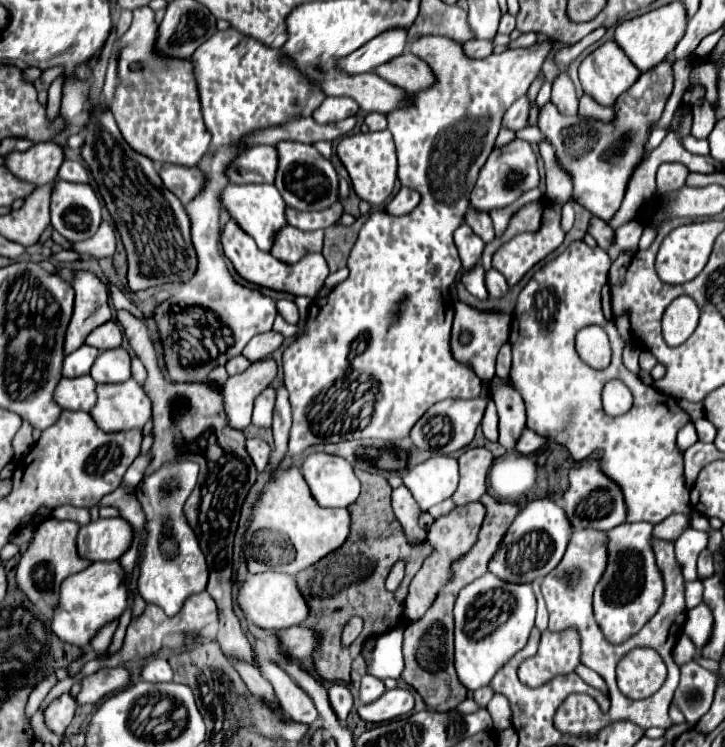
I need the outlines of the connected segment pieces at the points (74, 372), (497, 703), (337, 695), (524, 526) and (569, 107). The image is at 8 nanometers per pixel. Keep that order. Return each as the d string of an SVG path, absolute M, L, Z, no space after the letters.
M83 344L79 350L69 354L63 362L63 376L65 378L75 378L75 376L85 376L89 374L99 350Z
M495 694L491 698L491 702L487 704L487 710L489 710L491 718L493 718L493 726L495 728L505 730L505 728L511 726L511 710L509 710L509 702L507 702L505 696Z
M333 684L329 688L329 702L331 702L331 708L335 710L335 716L339 718L339 722L345 724L347 714L353 706L353 696L351 696L349 688L345 684Z
M549 498L533 500L517 514L507 534L501 538L501 546L487 568L491 574L505 582L529 584L537 578L547 576L561 562L571 532L571 524L561 506L557 506Z
M561 72L559 78L553 82L553 94L551 94L551 102L559 108L561 114L565 116L575 116L577 108L579 108L579 100L575 96L575 86L571 82L571 78Z

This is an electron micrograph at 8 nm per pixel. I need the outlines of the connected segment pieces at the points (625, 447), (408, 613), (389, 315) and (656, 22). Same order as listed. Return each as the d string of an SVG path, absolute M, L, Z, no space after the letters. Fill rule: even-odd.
M583 240L569 244L569 248L559 254L555 260L547 262L539 268L527 286L521 290L517 308L513 312L511 322L511 336L509 342L513 346L513 366L511 366L511 380L515 382L517 392L523 396L527 406L527 426L537 432L539 436L559 442L565 446L575 462L587 460L595 454L601 462L601 470L607 478L615 480L615 484L623 490L623 500L627 502L627 522L651 522L659 524L671 514L689 514L691 502L689 492L685 488L685 474L683 474L683 454L677 448L677 432L683 428L689 418L677 406L677 402L657 392L653 386L645 386L633 372L629 372L621 362L621 352L625 342L621 340L611 312L611 288L609 288L609 266L611 260L603 248L589 248ZM589 324L601 324L601 328L609 334L613 360L605 370L593 370L575 354L575 334ZM621 378L627 382L629 390L633 392L633 408L623 414L621 418L611 418L603 412L601 406L601 390L605 382Z
M469 502L465 506L455 506L449 514L439 516L431 528L427 530L427 542L431 544L431 554L423 560L419 572L413 576L409 584L409 594L405 598L405 618L407 620L417 620L425 614L425 610L433 604L439 588L451 578L451 564L459 560L463 554L469 552L469 548L475 544L481 522L485 518L485 508L481 502Z
M421 36L421 38L415 38L413 44L411 44L411 52L419 58L423 58L429 68L433 70L435 74L435 82L433 86L421 90L421 92L415 92L415 94L407 94L393 112L387 114L387 120L389 120L389 130L393 134L393 140L395 140L395 146L397 146L397 160L399 160L399 182L411 190L417 190L421 194L421 202L419 206L407 214L407 216L391 216L387 214L385 210L377 210L373 212L373 216L367 218L367 222L361 226L359 230L359 238L351 250L351 256L349 256L349 262L347 262L347 268L349 268L349 278L345 282L341 282L339 286L335 286L327 296L323 298L317 298L313 304L311 304L311 312L307 316L307 324L305 324L305 330L303 334L283 352L283 370L285 370L285 388L289 390L289 402L291 402L291 410L293 410L293 426L291 426L291 434L289 434L289 454L301 454L303 450L307 450L309 446L313 444L325 444L325 442L341 442L341 440L355 440L355 438L381 438L381 440L399 440L399 438L405 438L409 436L409 430L413 428L413 424L435 404L435 402L441 402L441 400L447 400L447 398L477 398L479 392L481 392L481 380L475 376L473 370L461 366L459 362L455 362L455 358L451 356L451 350L449 350L449 336L451 336L452 322L454 318L453 300L451 300L451 292L449 284L455 280L457 272L461 270L461 258L457 254L457 246L453 242L453 232L455 228L459 228L463 224L463 216L465 216L465 210L469 206L469 194L477 182L477 174L479 170L483 168L487 156L491 154L493 146L495 146L495 138L499 134L499 128L501 128L501 120L503 120L503 114L507 112L507 108L521 96L527 94L531 82L537 78L537 74L541 72L541 66L545 62L545 58L549 56L551 48L553 48L555 40L543 40L543 42L535 42L535 46L529 46L529 48L517 48L517 50L507 50L503 54L491 54L483 60L477 60L477 58L467 58L467 54L463 54L463 50L459 50L459 44L453 42L451 38L445 38L445 36ZM359 374L365 374L367 380L375 380L379 384L379 394L381 394L381 400L375 400L373 402L373 414L371 414L371 420L369 424L359 430L359 410L351 410L347 404L349 398L343 396L343 384L345 380L357 380Z
M671 2L671 4L665 4L657 10L651 10L647 14L637 16L637 18L621 22L615 30L615 42L625 50L625 54L631 58L631 62L641 72L647 72L655 64L663 62L671 54L671 50L675 50L679 38L683 38L683 34L685 34L687 22L689 22L689 18L687 18L685 4L683 2Z

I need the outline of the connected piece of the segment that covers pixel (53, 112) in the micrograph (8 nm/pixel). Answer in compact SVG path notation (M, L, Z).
M57 76L49 86L49 102L47 102L47 116L49 120L55 120L59 114L61 104L61 88L63 88L63 76Z

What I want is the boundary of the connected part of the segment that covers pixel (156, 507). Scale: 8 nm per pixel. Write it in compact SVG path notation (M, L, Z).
M167 462L155 470L155 474L145 476L137 486L137 500L145 512L145 544L139 562L139 578L137 588L145 602L157 604L165 610L167 616L175 616L185 598L191 594L203 592L207 586L207 564L203 552L199 550L199 542L195 532L187 524L183 514L183 504L195 488L199 474L199 464L195 462Z

